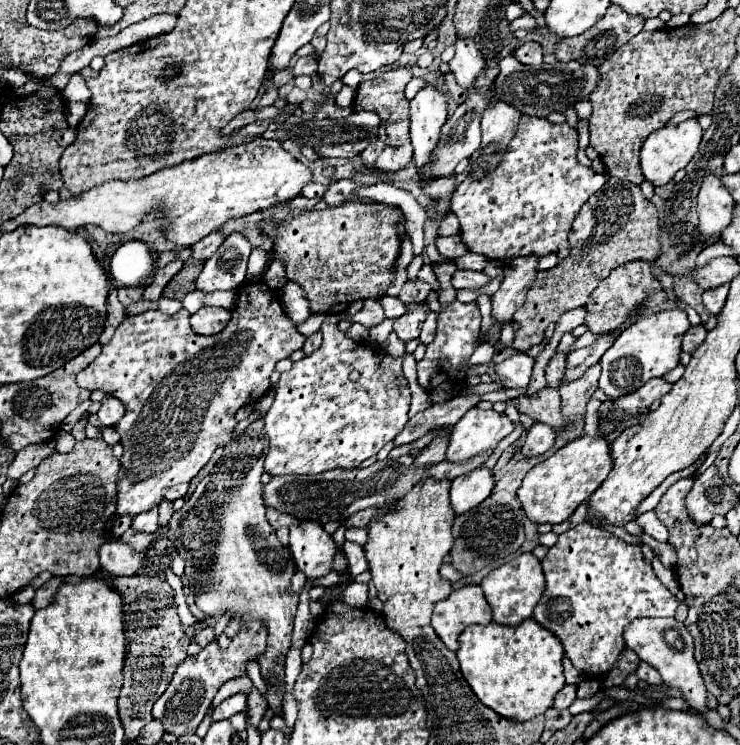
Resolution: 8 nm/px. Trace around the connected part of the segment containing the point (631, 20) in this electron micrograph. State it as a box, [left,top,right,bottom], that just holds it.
[556,4,644,66]

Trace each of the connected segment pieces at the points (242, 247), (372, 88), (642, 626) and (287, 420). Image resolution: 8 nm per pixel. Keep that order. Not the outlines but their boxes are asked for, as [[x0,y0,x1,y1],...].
[[196,234,252,294],[353,68,412,172],[624,618,706,710],[264,316,410,476]]

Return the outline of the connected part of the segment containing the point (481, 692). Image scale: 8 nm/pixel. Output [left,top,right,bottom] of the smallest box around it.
[458,618,566,722]

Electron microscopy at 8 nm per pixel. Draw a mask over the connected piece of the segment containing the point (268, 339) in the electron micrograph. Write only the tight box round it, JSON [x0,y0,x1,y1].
[78,282,304,516]

